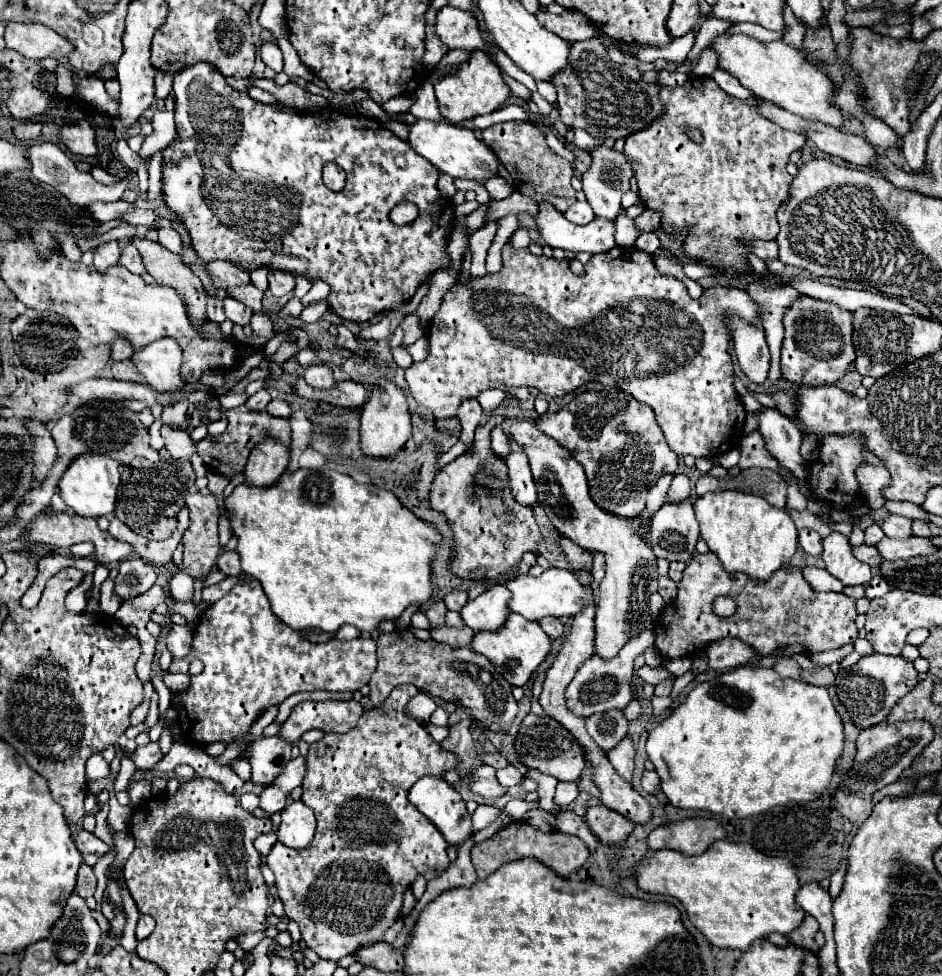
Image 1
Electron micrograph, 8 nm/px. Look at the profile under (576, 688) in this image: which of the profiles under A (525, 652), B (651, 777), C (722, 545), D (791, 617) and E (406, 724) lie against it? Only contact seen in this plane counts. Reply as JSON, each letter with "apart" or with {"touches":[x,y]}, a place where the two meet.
{"A":"apart","B":"apart","C":"apart","D":{"touches":[654,636]},"E":"apart"}

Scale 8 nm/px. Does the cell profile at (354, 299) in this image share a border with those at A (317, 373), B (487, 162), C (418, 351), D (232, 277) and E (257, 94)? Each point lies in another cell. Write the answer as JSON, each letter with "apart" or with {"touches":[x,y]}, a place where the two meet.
{"A":"apart","B":{"touches":[422,156]},"C":"apart","D":{"touches":[231,262]},"E":{"touches":[259,102]}}

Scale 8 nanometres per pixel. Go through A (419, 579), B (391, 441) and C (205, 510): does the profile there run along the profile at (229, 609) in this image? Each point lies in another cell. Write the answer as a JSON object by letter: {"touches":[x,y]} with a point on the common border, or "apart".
{"A":{"touches":[270,604]},"B":"apart","C":"apart"}

